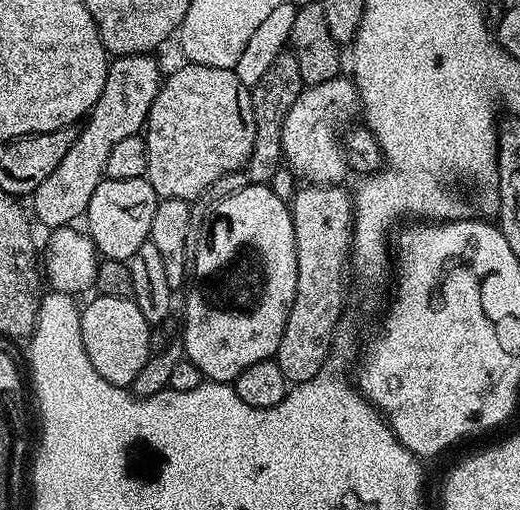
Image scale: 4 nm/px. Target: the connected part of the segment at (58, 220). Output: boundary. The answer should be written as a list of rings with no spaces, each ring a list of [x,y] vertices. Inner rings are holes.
[[[140,52],[118,56],[110,63],[109,73],[103,82],[103,94],[99,94],[95,106],[80,125],[77,141],[71,146],[71,150],[67,150],[67,155],[63,162],[59,162],[55,174],[51,174],[51,178],[47,178],[43,186],[31,193],[32,215],[35,220],[37,215],[38,222],[46,224],[46,229],[72,225],[80,216],[82,219],[88,213],[95,186],[106,179],[105,167],[111,149],[122,138],[136,136],[144,129],[145,121],[149,118],[149,107],[155,102],[163,83],[163,71],[161,72],[155,57],[156,55]]]

